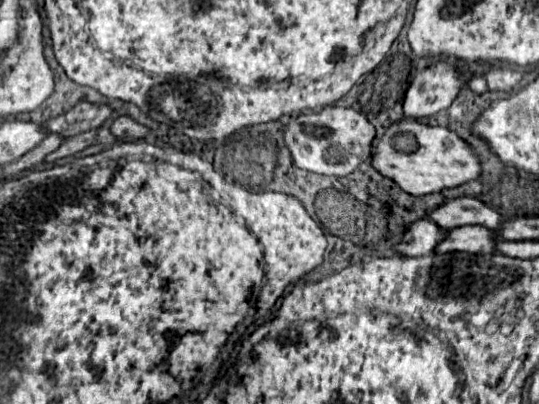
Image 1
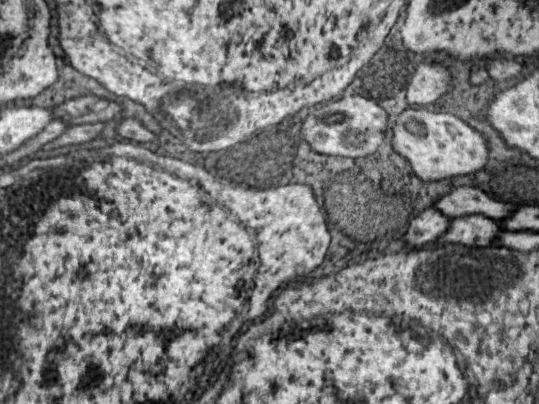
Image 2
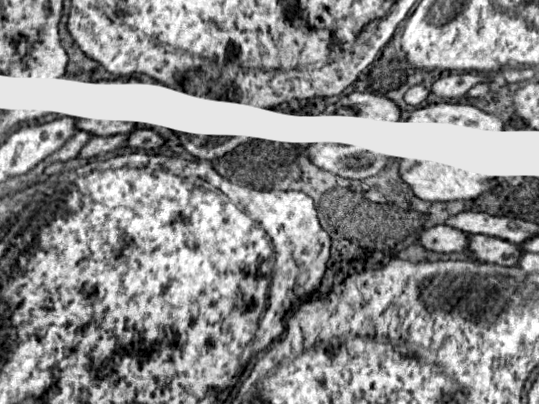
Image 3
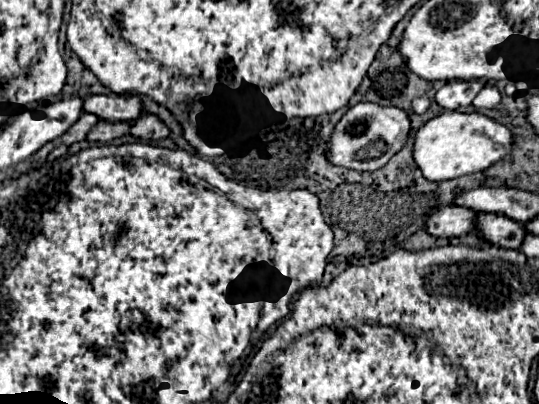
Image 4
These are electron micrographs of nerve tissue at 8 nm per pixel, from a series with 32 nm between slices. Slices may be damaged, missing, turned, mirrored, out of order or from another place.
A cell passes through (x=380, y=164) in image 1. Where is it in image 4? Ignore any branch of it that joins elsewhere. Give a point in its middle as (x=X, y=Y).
(x=450, y=145)

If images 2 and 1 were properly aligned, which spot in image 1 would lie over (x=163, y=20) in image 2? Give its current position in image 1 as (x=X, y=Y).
(x=143, y=16)

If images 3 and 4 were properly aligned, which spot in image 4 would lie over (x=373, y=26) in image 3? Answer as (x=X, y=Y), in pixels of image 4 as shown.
(x=371, y=25)

